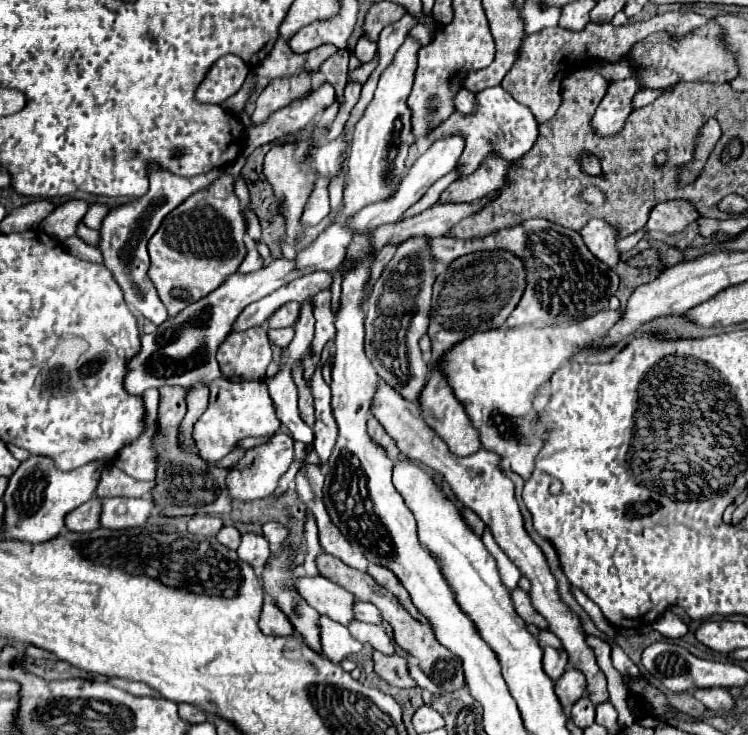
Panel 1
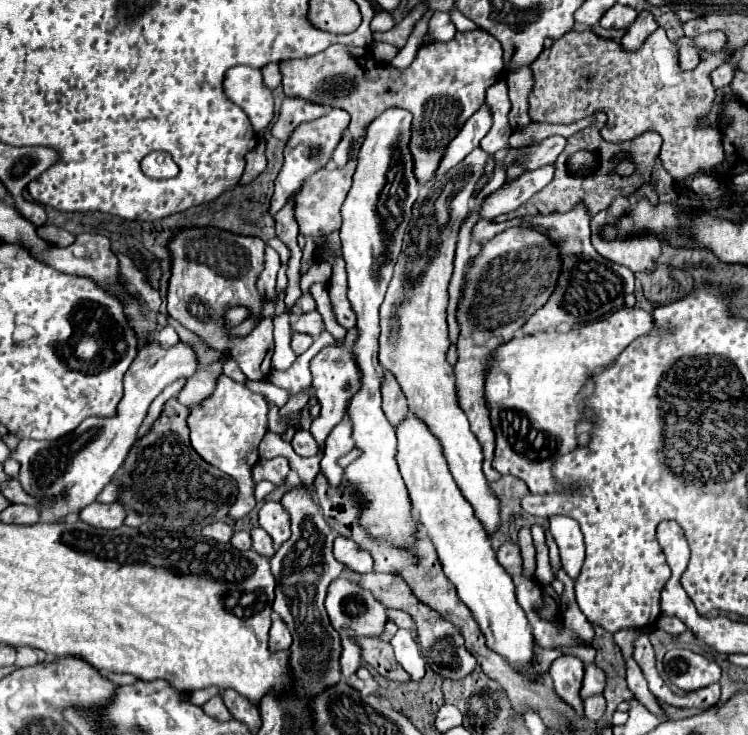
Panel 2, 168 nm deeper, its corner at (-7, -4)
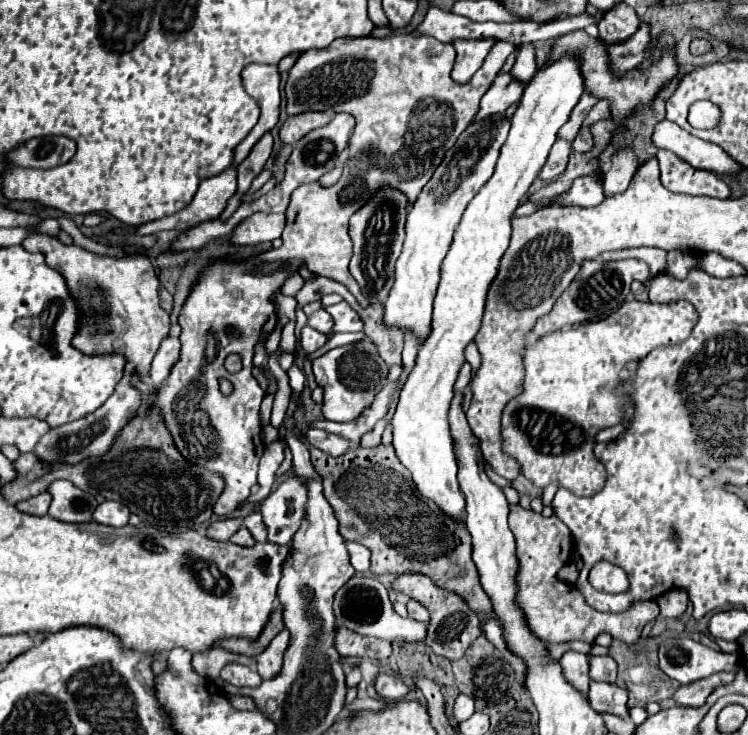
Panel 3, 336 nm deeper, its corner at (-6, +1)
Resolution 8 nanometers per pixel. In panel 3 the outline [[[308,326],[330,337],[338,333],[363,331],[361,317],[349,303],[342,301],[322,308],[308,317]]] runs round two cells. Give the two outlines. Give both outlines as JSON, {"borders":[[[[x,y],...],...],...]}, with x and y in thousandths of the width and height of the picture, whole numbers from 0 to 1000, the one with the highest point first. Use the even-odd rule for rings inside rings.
{"borders":[[[[457,410],[451,414],[440,416],[430,415],[430,418],[443,427],[447,437],[447,448],[440,456],[441,459],[452,453],[477,453],[485,450],[483,431],[467,412]]],[[[432,418],[412,433],[412,444],[416,444],[416,446],[420,446],[420,449],[439,457],[444,453],[444,448],[447,448],[445,433],[443,431],[443,427],[439,427]]]]}

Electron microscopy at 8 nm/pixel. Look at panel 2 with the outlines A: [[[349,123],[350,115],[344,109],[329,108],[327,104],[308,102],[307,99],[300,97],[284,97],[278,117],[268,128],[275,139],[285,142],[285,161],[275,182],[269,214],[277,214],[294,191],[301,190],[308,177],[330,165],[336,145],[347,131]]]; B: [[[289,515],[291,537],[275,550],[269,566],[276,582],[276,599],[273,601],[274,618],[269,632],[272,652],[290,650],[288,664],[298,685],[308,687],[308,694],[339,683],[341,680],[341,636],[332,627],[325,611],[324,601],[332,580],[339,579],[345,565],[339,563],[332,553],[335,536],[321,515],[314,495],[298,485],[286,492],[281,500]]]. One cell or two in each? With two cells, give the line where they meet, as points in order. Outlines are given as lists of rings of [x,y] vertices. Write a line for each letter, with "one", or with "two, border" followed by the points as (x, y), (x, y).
A: two, border (329, 109), (312, 120), (301, 122), (290, 133), (286, 142)
B: two, border (274, 616), (283, 622), (291, 634), (292, 641), (289, 648)

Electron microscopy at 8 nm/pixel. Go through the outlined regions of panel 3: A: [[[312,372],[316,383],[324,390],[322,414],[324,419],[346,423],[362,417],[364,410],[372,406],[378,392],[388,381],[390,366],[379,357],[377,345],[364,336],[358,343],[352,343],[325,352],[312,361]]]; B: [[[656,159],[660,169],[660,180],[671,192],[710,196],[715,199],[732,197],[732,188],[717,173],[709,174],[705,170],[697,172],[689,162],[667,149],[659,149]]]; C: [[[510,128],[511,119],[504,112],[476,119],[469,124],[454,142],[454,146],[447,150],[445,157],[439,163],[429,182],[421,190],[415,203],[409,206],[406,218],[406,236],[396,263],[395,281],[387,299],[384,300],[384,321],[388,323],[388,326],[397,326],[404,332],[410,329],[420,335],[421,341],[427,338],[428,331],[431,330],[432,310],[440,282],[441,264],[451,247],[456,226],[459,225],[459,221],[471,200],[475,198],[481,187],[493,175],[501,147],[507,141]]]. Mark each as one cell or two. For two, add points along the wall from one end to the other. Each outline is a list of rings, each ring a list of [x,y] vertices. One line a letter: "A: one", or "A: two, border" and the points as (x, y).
A: one
B: one
C: one

